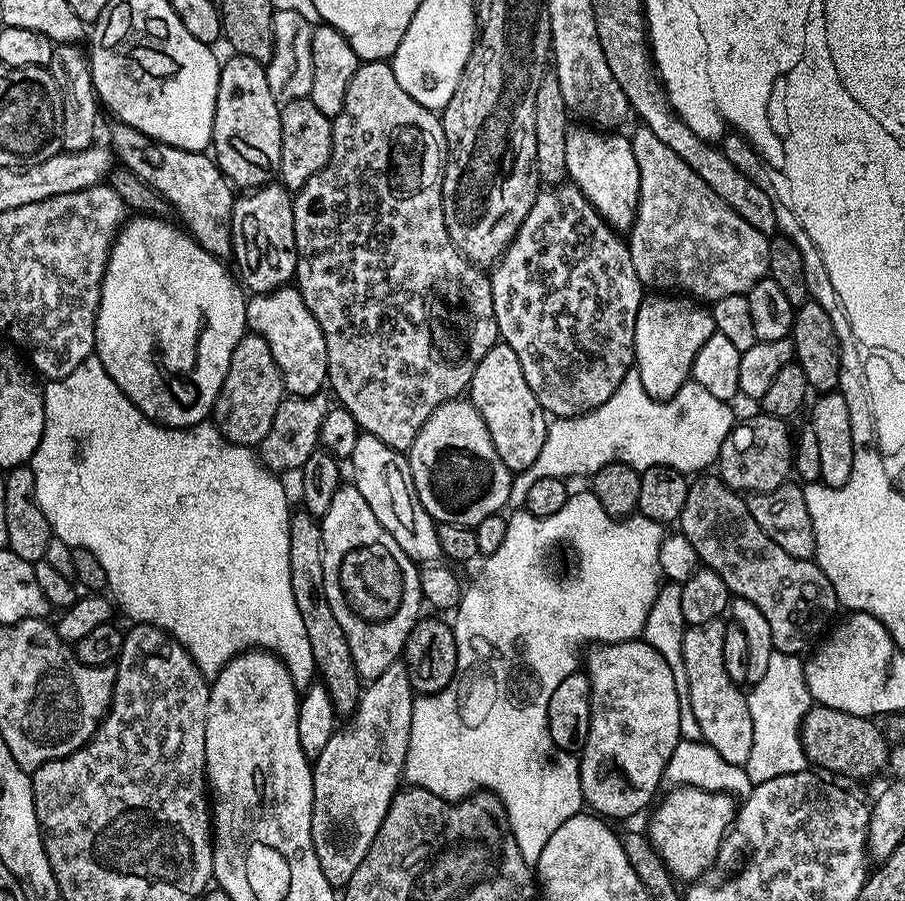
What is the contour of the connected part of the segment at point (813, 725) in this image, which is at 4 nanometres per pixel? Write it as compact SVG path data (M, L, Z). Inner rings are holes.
M816 704L806 713L800 727L802 746L809 765L817 769L825 768L820 769L825 773L845 772L848 776L872 776L882 771L888 764L888 740L880 733L876 723L875 719L866 716L846 714L846 710Z

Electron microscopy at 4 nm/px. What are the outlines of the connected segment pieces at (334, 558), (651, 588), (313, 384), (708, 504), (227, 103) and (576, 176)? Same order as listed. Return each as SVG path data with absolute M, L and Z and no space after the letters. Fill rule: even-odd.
M341 483L339 490L330 501L330 510L326 510L324 516L319 517L319 522L322 530L322 546L324 547L322 574L326 582L326 598L330 598L330 610L334 610L334 618L338 618L339 624L342 625L342 630L346 633L346 642L350 642L350 654L354 657L354 666L358 670L360 679L367 682L378 678L378 674L382 674L382 670L386 670L386 666L397 663L403 657L410 630L414 630L414 626L422 618L420 608L422 609L424 604L424 595L420 589L420 568L417 561L411 560L406 554L406 550L402 550L402 546L398 546L398 542L394 542L394 538L390 538L390 534L381 526L378 518L374 518L374 510L370 510L366 498L362 498L362 494L356 489L355 483Z
M633 370L626 374L626 378L622 378L622 386L618 386L618 390L614 390L614 394L610 394L610 398L606 398L606 402L602 402L602 406L598 406L592 412L585 412L583 416L553 419L547 425L542 450L538 450L538 458L534 458L533 464L527 470L515 473L512 477L507 507L509 509L518 508L520 512L511 513L508 516L506 538L502 541L502 546L498 546L498 550L494 550L494 554L490 554L483 561L484 569L480 572L480 580L472 585L469 583L465 587L464 596L460 599L460 607L455 609L454 617L456 616L456 620L454 619L452 624L452 633L456 639L456 649L458 650L456 677L450 682L450 686L446 686L446 690L436 692L432 696L416 696L414 714L412 715L412 729L410 730L410 746L404 763L404 780L409 785L425 788L430 790L430 794L438 794L444 800L453 802L471 796L473 792L481 790L493 792L504 804L504 809L508 811L508 824L512 827L512 833L518 842L518 850L522 850L522 858L526 858L529 866L535 866L538 862L542 850L546 847L546 842L550 842L550 834L554 834L554 830L558 830L558 826L562 826L562 822L566 822L566 818L581 815L582 809L585 807L584 791L580 781L579 759L573 753L562 750L554 742L554 738L550 738L548 696L554 694L554 686L559 686L562 678L570 678L570 674L578 671L576 651L587 640L593 640L591 643L599 646L602 644L617 644L618 642L643 637L643 627L646 626L647 614L650 613L650 608L656 597L658 597L662 585L660 547L666 535L666 528L665 525L639 514L631 514L623 518L614 517L605 510L602 502L598 502L598 498L590 490L584 490L584 492L573 491L569 495L566 504L562 506L562 510L558 510L558 514L535 516L527 512L527 510L520 510L524 508L526 502L526 490L530 490L530 486L534 486L534 482L538 482L538 478L550 478L551 476L569 478L568 476L584 475L584 477L587 477L593 472L602 470L602 466L607 464L628 464L631 468L637 470L653 468L661 464L662 466L670 466L674 470L685 474L696 474L701 470L711 469L708 467L711 464L713 467L720 459L722 442L726 442L726 438L732 433L734 427L732 407L733 405L729 401L714 398L714 394L710 394L710 390L706 390L703 386L698 386L694 382L683 384L678 390L678 394L674 394L669 400L646 398L640 375ZM559 544L569 544L572 547L573 554L576 555L576 569L573 570L572 576L566 577L564 581L560 581L550 569L544 568L544 552L558 547Z
M285 286L275 288L272 292L249 295L246 300L246 318L248 319L248 328L255 335L266 338L266 346L270 346L270 354L282 374L285 393L294 396L315 396L325 387L328 378L326 338L322 334L314 314L310 314L310 310L304 305L299 288Z
M700 474L689 483L678 532L690 538L690 546L694 546L700 564L714 570L726 582L733 597L754 602L762 610L766 622L770 622L775 651L791 656L807 653L817 637L833 623L838 601L830 578L826 578L815 559L791 557L772 542L751 517L747 499L726 487L719 475Z
M235 54L229 57L223 61L218 78L210 148L229 181L237 189L251 190L277 179L282 158L281 105L270 94L265 65L254 62L254 58Z
M584 122L569 123L566 130L566 170L567 179L576 184L578 190L582 190L601 218L617 232L624 234L636 221L640 179L638 162L634 162L632 141L627 135L620 134L619 131L601 130Z

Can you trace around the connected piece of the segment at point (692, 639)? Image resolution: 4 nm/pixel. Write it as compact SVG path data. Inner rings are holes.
M718 619L688 626L682 638L682 657L686 664L690 705L701 727L701 740L727 762L743 765L750 758L750 746L754 746L754 722L750 722L747 695L741 685L728 677L722 662L724 625L725 621Z

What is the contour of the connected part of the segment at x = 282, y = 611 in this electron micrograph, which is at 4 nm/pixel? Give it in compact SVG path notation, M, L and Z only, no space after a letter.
M95 354L89 356L87 360L83 360L78 366L74 366L74 370L70 370L70 374L66 374L66 378L48 380L43 385L42 391L44 393L44 429L42 430L42 438L38 442L38 450L34 450L30 461L30 467L34 474L34 490L38 498L38 506L42 506L42 514L46 514L46 522L50 522L52 535L55 539L66 542L72 549L81 548L82 550L90 550L90 554L94 554L94 558L98 558L98 562L102 565L102 570L106 570L107 591L110 593L115 607L119 611L121 608L129 616L129 621L137 624L153 624L161 628L164 632L169 632L188 651L190 658L194 658L194 662L203 676L215 678L241 652L263 650L265 652L274 652L279 656L280 661L288 667L290 678L295 682L297 689L303 690L309 684L313 683L314 673L316 672L314 654L310 650L310 638L306 638L306 626L302 622L302 614L298 614L298 605L294 603L294 590L290 590L290 534L288 533L290 507L288 508L288 492L284 489L283 482L280 481L283 479L277 473L265 468L264 463L260 461L259 455L249 445L235 444L224 439L219 430L216 429L215 423L205 422L203 424L195 424L192 428L168 428L164 424L154 423L146 414L142 414L137 410L134 402L130 402L130 398L126 398L126 394L116 385L114 378L110 378L110 374L106 374L106 366L102 366L100 357Z

